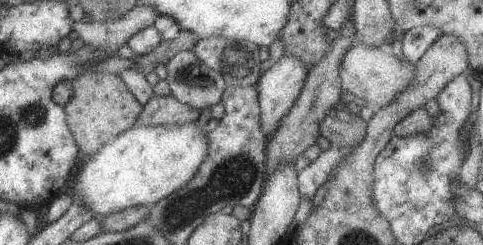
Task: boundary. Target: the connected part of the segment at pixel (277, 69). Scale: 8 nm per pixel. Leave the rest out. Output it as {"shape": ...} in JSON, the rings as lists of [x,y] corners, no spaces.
{"shape":[[[282,56],[257,82],[261,130],[269,140],[296,103],[308,71],[294,56]]]}

